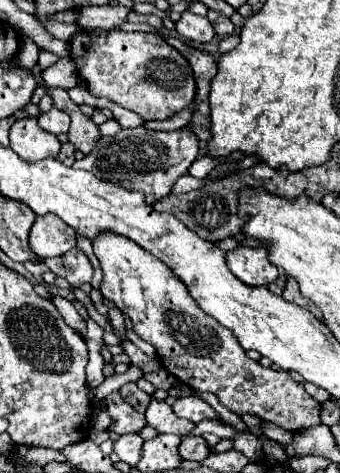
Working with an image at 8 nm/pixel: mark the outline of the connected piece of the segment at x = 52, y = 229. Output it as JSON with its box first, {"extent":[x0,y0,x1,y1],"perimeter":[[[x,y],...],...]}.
{"extent":[30,213,76,259],"perimeter":[[[52,213],[40,215],[30,229],[30,247],[40,259],[64,255],[76,247],[76,231]]]}

